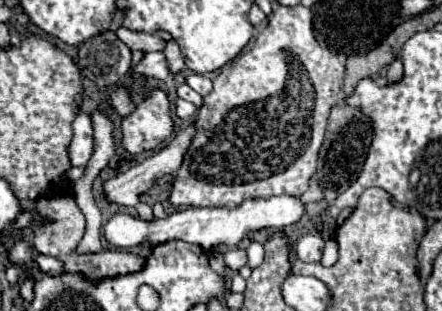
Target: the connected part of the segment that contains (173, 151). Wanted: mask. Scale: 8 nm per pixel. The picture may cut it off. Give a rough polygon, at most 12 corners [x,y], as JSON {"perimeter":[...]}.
{"perimeter":[[188,124],[152,158],[104,182],[104,196],[134,206],[152,222],[140,200],[162,176],[180,168],[196,126]]}

